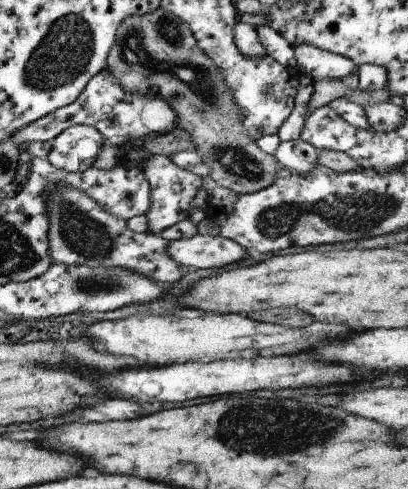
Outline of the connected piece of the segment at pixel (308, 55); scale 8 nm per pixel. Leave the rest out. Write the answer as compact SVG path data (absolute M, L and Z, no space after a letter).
M299 44L294 47L294 52L298 66L313 81L325 80L325 78L341 80L345 76L358 74L359 67L353 60L315 48L311 44Z

